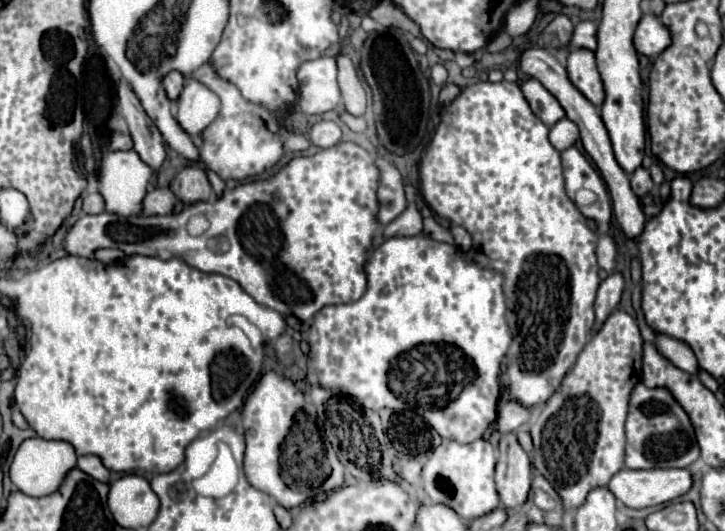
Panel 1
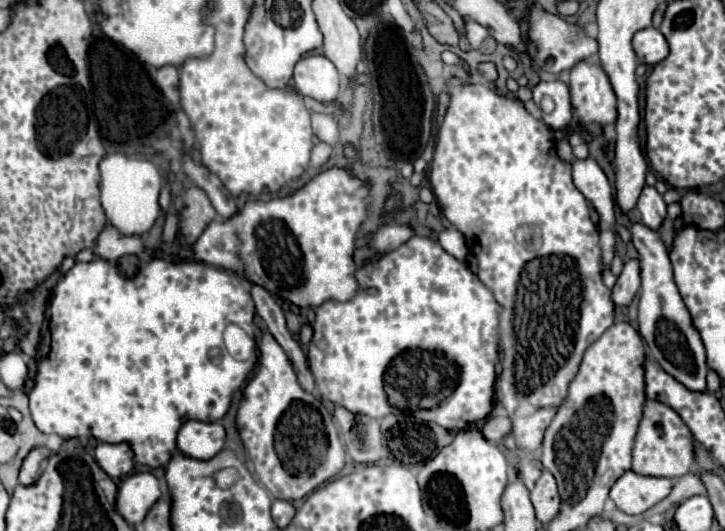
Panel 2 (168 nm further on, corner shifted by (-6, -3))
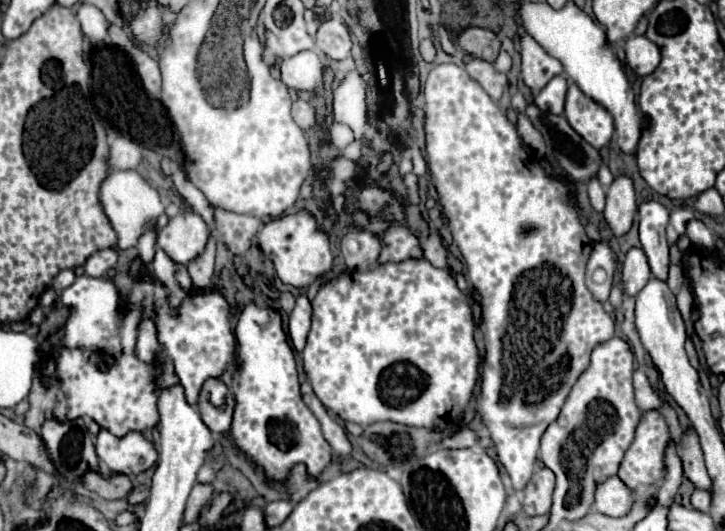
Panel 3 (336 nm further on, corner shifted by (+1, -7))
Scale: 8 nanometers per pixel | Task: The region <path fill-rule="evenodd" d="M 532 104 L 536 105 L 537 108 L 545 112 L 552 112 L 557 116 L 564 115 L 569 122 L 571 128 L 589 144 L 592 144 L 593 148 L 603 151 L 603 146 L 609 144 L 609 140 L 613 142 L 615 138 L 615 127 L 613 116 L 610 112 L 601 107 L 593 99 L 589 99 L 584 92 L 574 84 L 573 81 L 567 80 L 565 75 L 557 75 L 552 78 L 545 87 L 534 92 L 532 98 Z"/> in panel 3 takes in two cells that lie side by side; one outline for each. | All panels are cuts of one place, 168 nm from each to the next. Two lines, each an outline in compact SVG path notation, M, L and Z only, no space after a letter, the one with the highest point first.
M557 75L552 78L545 87L534 92L532 104L545 112L552 112L557 116L564 115L564 102L568 90L567 77L565 75Z
M569 81L564 102L564 116L571 128L593 148L603 151L603 146L613 142L615 127L613 116Z

